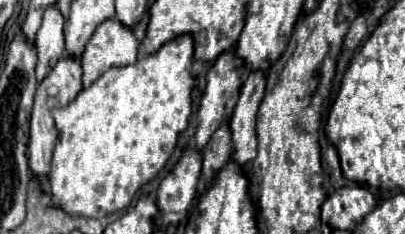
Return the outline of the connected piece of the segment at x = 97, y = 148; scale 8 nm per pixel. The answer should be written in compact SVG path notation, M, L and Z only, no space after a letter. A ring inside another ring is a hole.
M182 34L166 42L156 54L142 56L136 64L106 70L90 88L82 90L74 102L66 108L54 110L56 128L60 132L52 170L50 170L50 194L58 206L68 214L82 214L90 218L102 218L130 206L136 192L160 174L168 158L172 156L178 136L186 130L192 114L192 76L194 62L194 38Z

